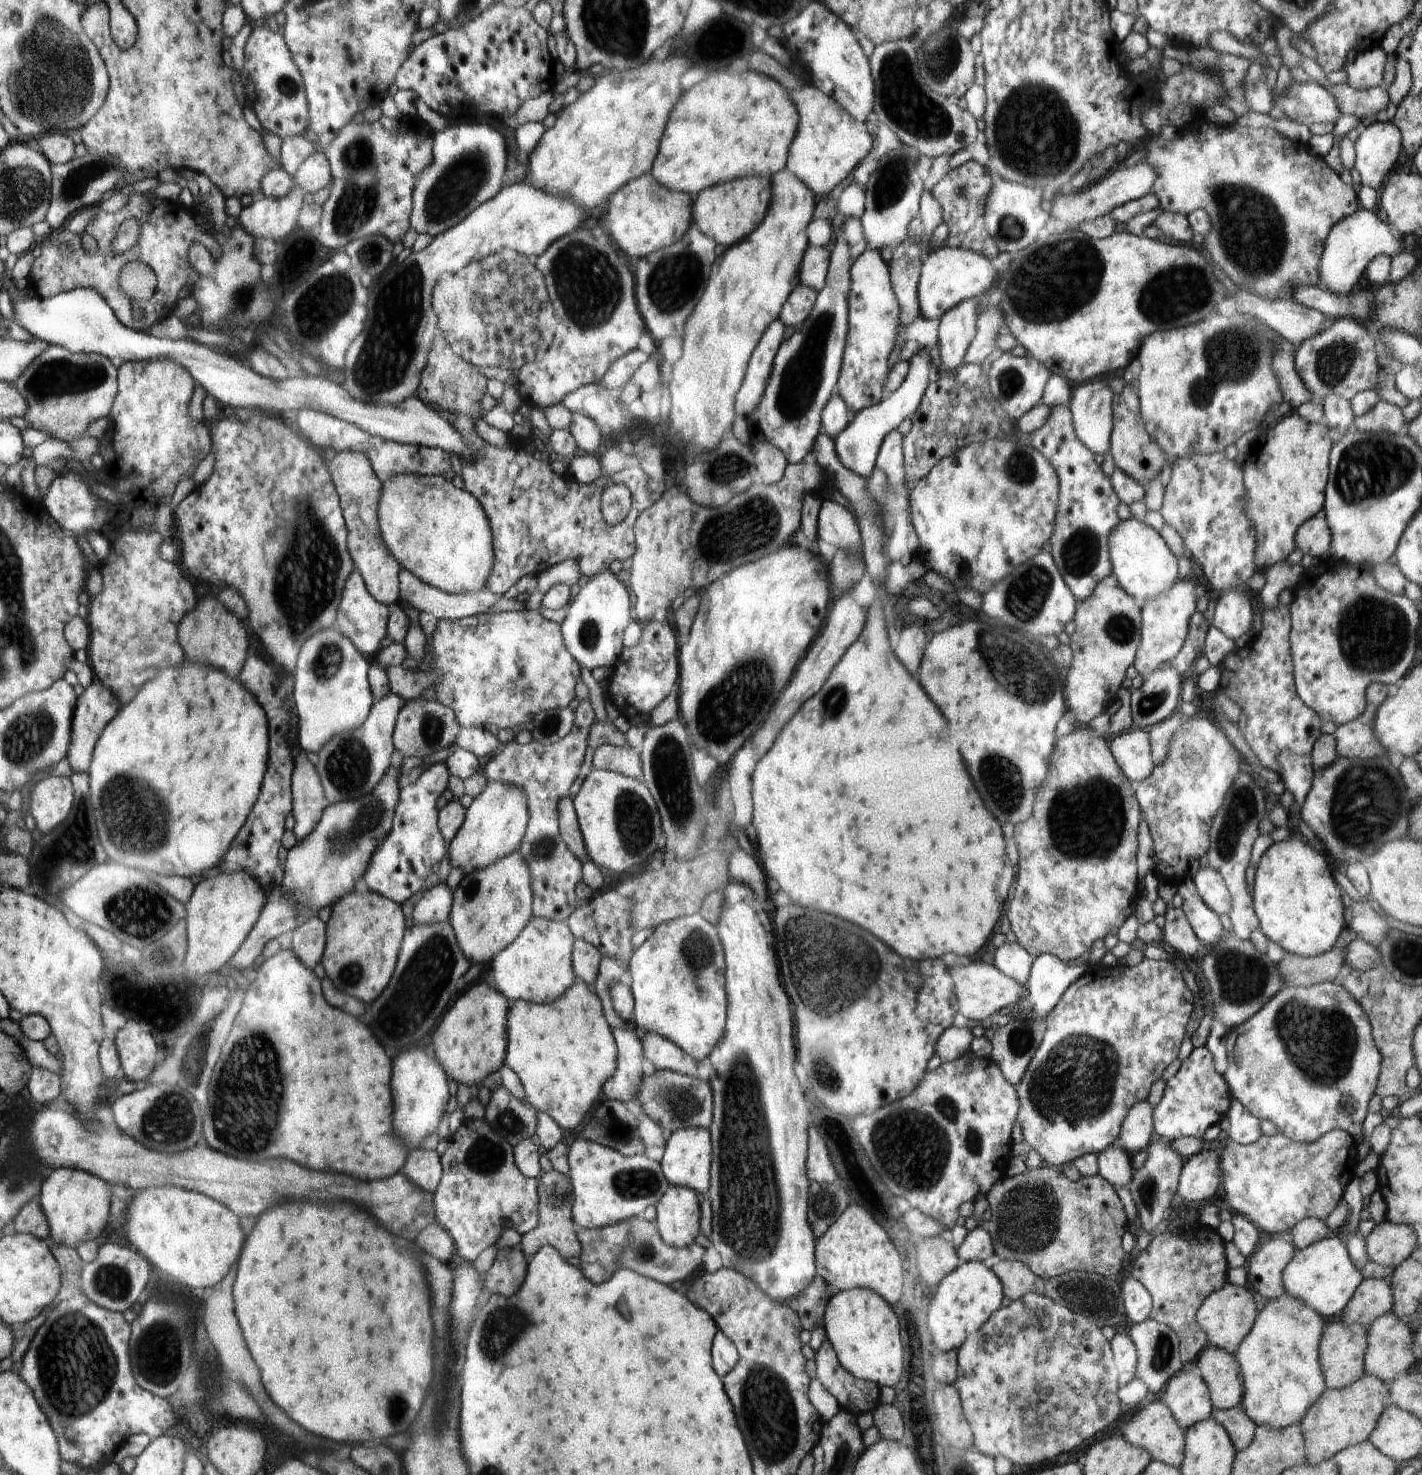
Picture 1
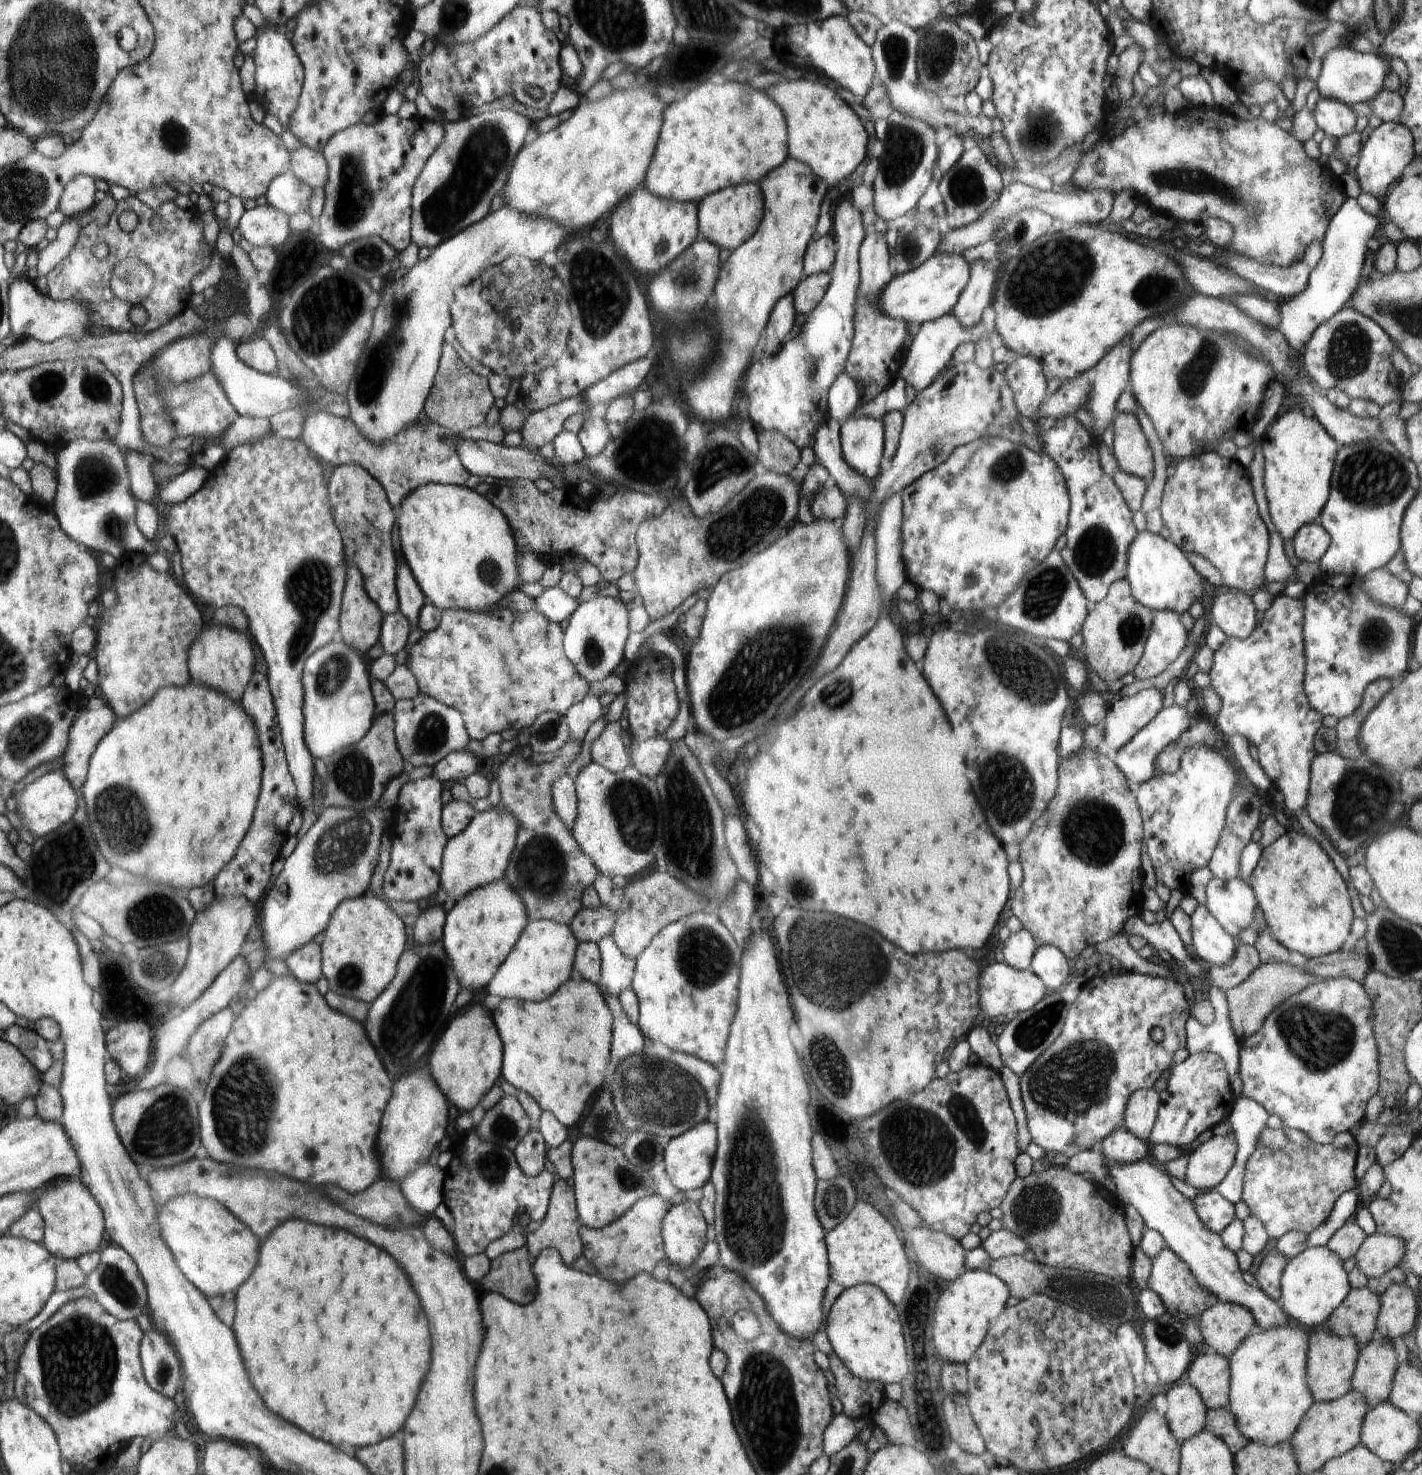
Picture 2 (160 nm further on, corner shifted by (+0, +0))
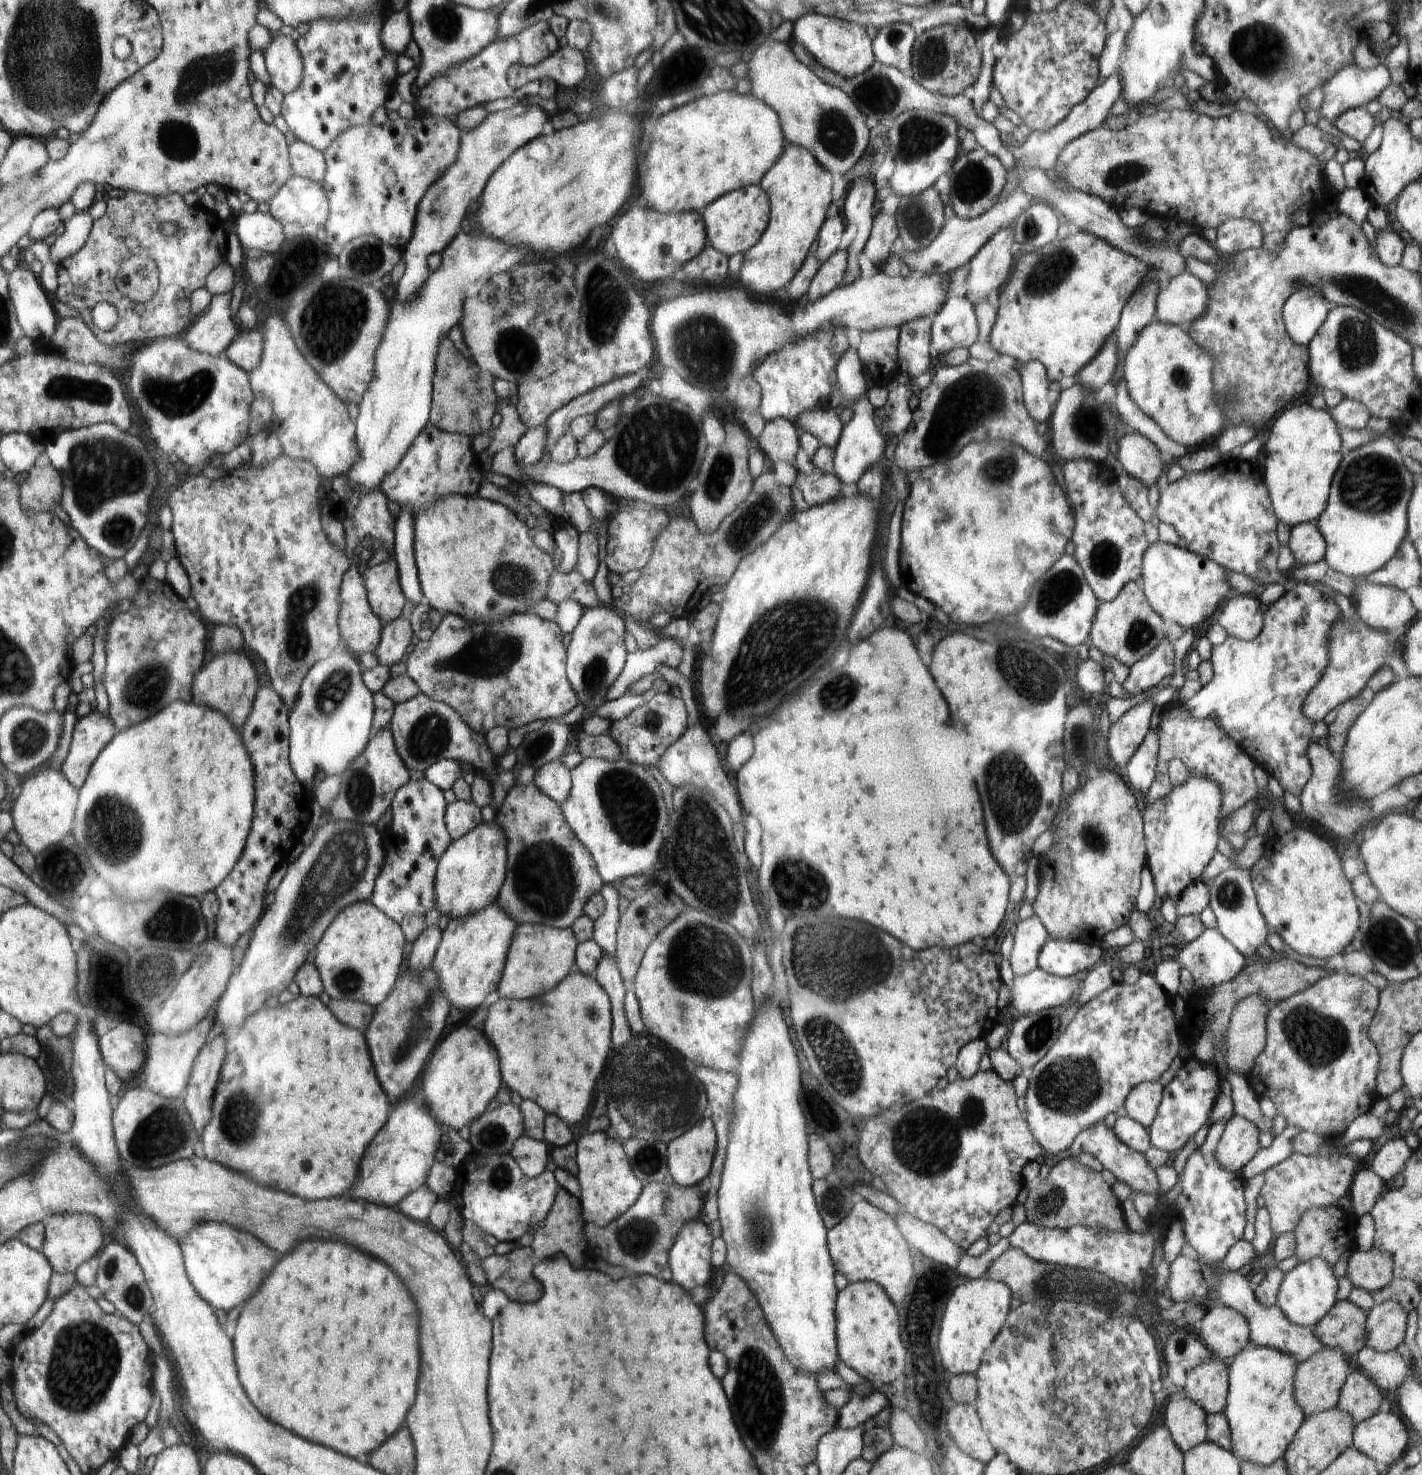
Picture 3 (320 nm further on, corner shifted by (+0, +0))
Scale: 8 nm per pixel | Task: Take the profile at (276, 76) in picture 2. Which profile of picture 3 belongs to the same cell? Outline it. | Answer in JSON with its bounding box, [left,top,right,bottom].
[263,32,304,96]

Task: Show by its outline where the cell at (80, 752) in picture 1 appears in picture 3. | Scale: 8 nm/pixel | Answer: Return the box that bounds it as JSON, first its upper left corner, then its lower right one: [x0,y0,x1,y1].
[60,708,114,790]

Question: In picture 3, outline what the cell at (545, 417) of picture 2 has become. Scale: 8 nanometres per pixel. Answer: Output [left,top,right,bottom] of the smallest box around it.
[513,425,548,467]

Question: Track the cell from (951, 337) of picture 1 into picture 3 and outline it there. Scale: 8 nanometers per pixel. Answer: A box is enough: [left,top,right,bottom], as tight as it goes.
[966,226,1015,304]

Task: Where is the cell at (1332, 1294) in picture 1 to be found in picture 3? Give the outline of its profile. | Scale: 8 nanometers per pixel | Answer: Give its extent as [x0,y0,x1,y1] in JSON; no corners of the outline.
[1277,1257,1338,1330]

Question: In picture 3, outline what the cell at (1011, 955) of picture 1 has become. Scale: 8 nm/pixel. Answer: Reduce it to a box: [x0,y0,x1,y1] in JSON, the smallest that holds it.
[1009,915,1050,975]

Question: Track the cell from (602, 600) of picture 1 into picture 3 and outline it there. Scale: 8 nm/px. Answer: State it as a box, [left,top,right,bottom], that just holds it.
[568,606,626,715]

